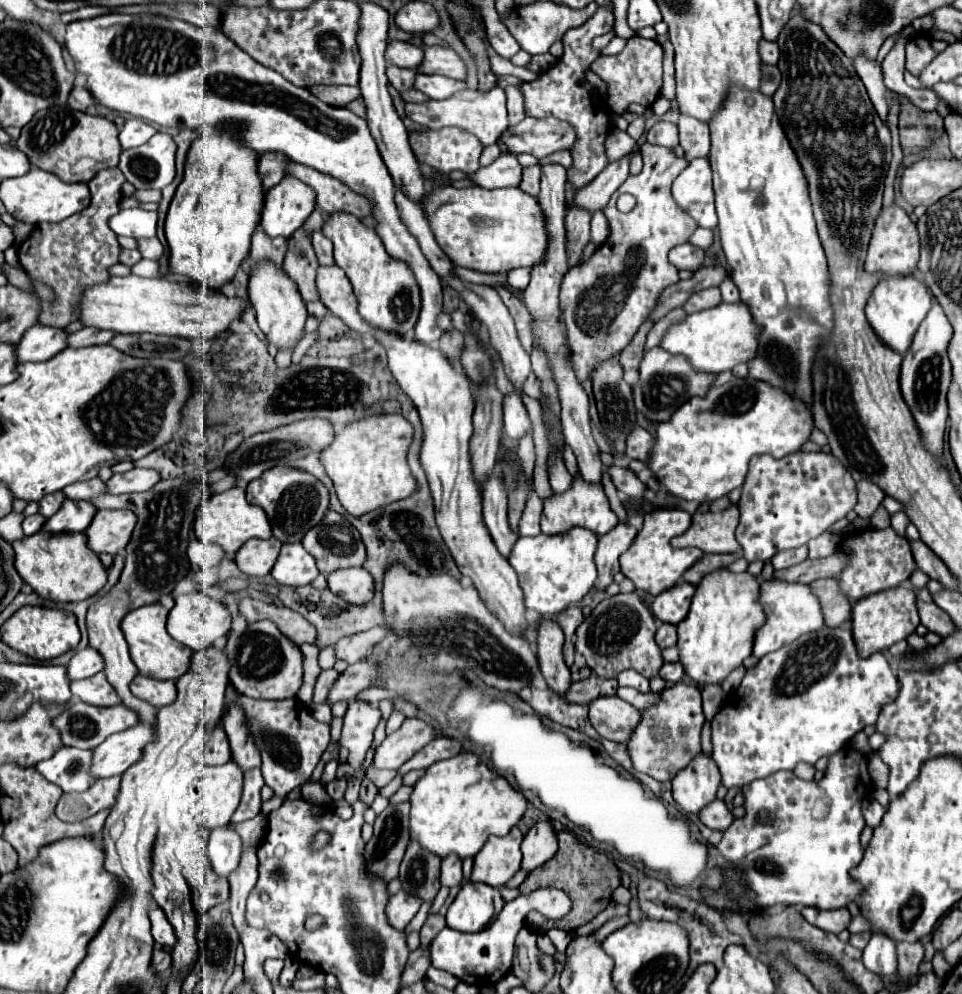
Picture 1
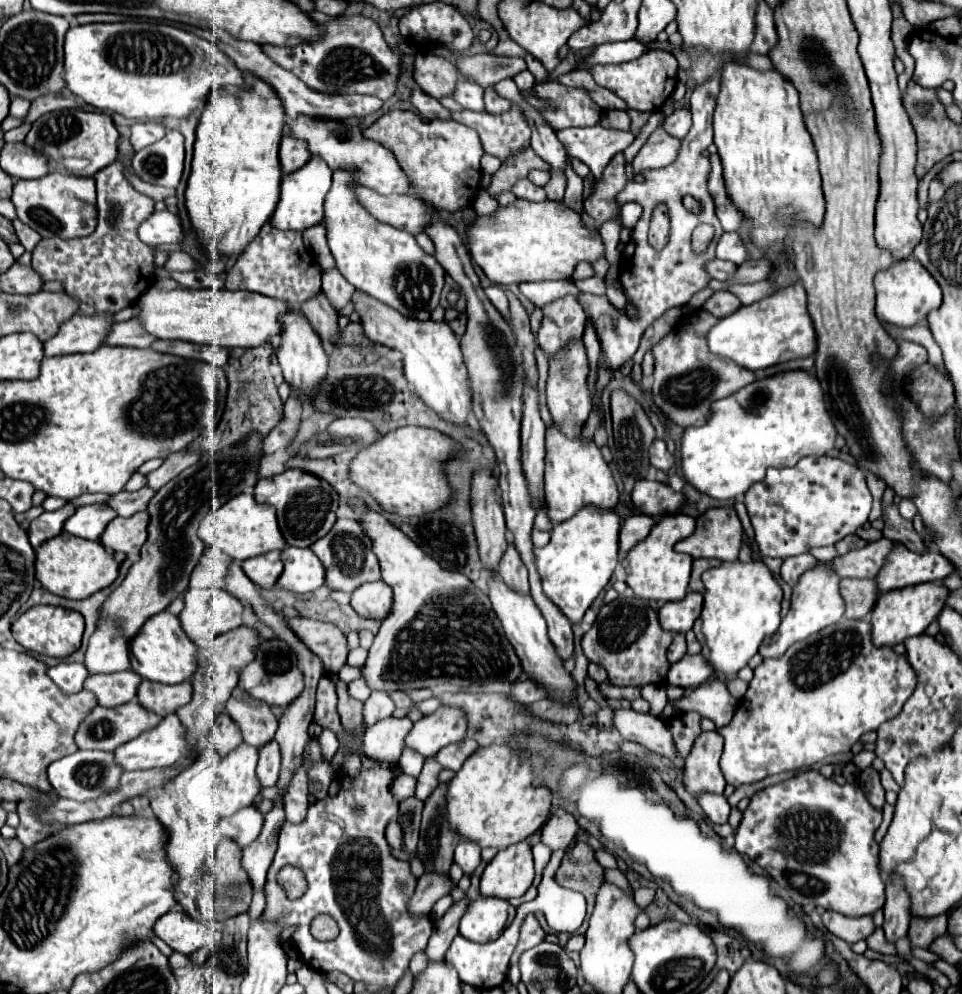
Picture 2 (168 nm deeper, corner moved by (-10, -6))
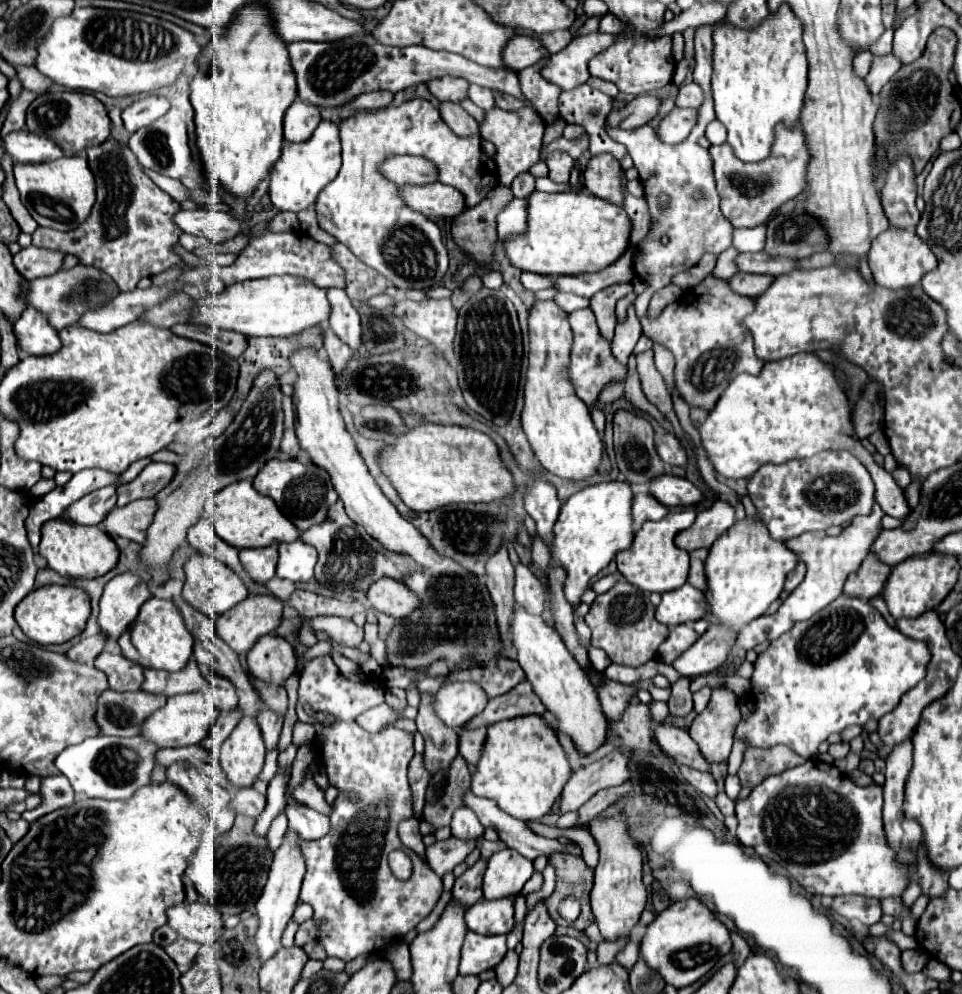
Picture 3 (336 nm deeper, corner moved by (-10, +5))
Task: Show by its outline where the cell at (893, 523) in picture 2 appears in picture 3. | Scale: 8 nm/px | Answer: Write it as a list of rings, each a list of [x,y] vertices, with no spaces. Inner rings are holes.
[[[796,354],[792,358],[766,362],[760,376],[736,376],[716,402],[706,422],[702,422],[700,438],[702,446],[710,454],[716,472],[720,472],[726,478],[750,478],[764,464],[784,464],[792,458],[810,458],[824,450],[848,450],[870,470],[872,480],[876,484],[876,502],[880,504],[880,508],[894,518],[906,518],[910,514],[902,488],[884,468],[880,468],[872,460],[872,454],[860,444],[858,436],[854,434],[852,404],[836,380],[834,368],[824,364],[816,354]]]

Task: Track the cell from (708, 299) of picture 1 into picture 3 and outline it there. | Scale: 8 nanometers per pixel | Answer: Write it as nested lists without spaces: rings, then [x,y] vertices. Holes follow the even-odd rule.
[[[738,272],[736,276],[730,278],[732,290],[740,292],[742,296],[750,296],[756,298],[760,294],[764,294],[764,290],[768,290],[768,286],[774,282],[774,276],[768,274],[744,274]]]

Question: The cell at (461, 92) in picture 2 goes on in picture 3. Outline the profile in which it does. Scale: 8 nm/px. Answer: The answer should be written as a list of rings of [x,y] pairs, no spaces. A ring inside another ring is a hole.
[[[470,86],[470,100],[480,106],[482,110],[492,110],[496,108],[496,102],[494,102],[494,92],[492,90],[486,90],[486,88],[480,88],[480,86]]]

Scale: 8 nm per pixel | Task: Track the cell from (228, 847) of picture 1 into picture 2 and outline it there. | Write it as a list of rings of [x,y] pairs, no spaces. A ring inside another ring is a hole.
[[[246,807],[244,811],[238,811],[236,815],[222,819],[220,833],[224,837],[236,841],[236,845],[240,849],[244,849],[260,835],[262,819],[264,819],[264,815],[260,811],[252,811],[252,807]]]

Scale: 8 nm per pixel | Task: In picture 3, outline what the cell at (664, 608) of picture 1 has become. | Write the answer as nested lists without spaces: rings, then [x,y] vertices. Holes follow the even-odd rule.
[[[684,584],[678,590],[664,592],[662,602],[656,608],[656,620],[666,624],[668,628],[680,624],[694,624],[700,618],[708,616],[708,600],[706,596],[690,584]]]

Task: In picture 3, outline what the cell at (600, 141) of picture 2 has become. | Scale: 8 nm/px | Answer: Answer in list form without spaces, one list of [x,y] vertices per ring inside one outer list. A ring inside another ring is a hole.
[[[650,94],[638,96],[634,100],[630,100],[626,104],[626,108],[610,112],[606,124],[632,130],[636,126],[642,126],[642,124],[650,122],[658,114],[660,104],[662,104],[662,98],[658,98],[658,96],[650,96]]]

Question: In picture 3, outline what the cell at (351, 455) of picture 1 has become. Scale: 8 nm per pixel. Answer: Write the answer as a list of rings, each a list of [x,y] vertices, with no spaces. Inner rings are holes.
[[[422,422],[400,436],[396,444],[384,448],[380,464],[404,504],[418,512],[430,512],[448,504],[494,502],[516,492],[512,472],[502,462],[498,446],[490,436],[472,428]]]

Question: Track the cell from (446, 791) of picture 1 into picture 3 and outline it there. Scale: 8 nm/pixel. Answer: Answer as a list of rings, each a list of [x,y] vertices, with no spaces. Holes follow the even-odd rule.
[[[518,716],[488,726],[486,746],[478,770],[472,776],[472,792],[498,802],[498,806],[510,816],[538,820],[552,810],[570,774],[572,768],[566,752],[544,716]]]

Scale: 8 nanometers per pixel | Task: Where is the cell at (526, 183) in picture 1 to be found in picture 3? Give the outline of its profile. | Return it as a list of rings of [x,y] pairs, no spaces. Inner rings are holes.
[[[552,152],[546,158],[546,164],[550,168],[548,178],[552,178],[554,182],[568,182],[570,170],[572,170],[572,164],[574,164],[574,158],[570,158],[566,152]]]

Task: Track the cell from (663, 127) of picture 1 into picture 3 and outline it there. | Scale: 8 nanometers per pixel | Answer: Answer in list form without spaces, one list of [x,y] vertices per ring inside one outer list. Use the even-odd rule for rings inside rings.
[[[696,82],[684,84],[678,90],[676,106],[680,106],[680,108],[700,108],[702,102],[704,102],[704,92],[702,92],[702,88]]]

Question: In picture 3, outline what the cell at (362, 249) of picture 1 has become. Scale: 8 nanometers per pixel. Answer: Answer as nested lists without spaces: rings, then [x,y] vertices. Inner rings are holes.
[[[424,98],[380,110],[358,110],[340,122],[340,140],[342,168],[316,198],[320,228],[346,244],[364,264],[378,270],[396,288],[434,288],[448,270],[440,228],[436,222],[426,220],[422,212],[406,208],[398,186],[382,176],[380,164],[400,154],[424,156],[438,166],[438,180],[462,192],[472,208],[492,192],[498,180],[494,158],[490,164],[490,156],[482,150],[478,136],[456,136],[444,124],[438,108]]]

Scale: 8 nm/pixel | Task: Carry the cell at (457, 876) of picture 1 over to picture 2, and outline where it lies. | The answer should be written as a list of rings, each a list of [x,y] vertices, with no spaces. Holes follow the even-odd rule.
[[[458,843],[454,851],[454,863],[460,865],[464,875],[472,875],[480,865],[480,847],[476,847],[474,843]]]

